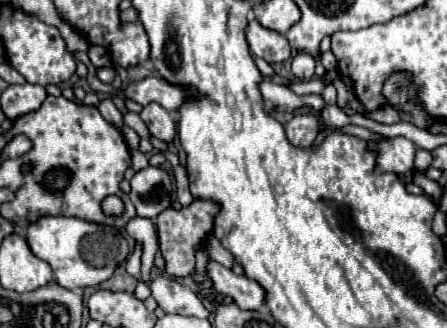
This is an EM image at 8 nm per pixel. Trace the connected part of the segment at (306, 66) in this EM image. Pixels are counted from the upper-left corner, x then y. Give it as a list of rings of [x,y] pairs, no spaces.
[[[295,53],[293,55],[293,65],[291,71],[297,79],[311,79],[313,77],[313,69],[315,69],[315,59],[309,57],[309,53]]]

